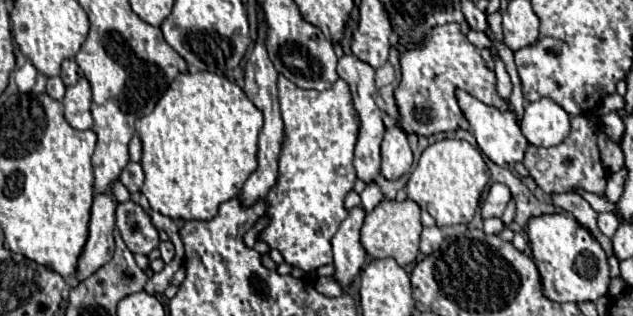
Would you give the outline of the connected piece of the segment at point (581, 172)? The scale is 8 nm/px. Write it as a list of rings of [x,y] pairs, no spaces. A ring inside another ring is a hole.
[[[577,115],[571,119],[571,133],[567,139],[555,147],[535,147],[527,145],[523,165],[527,167],[533,181],[545,191],[545,193],[567,193],[571,187],[583,187],[589,193],[603,195],[607,185],[607,173],[599,159],[599,149],[595,141],[595,133],[591,129],[593,121],[585,115]]]

